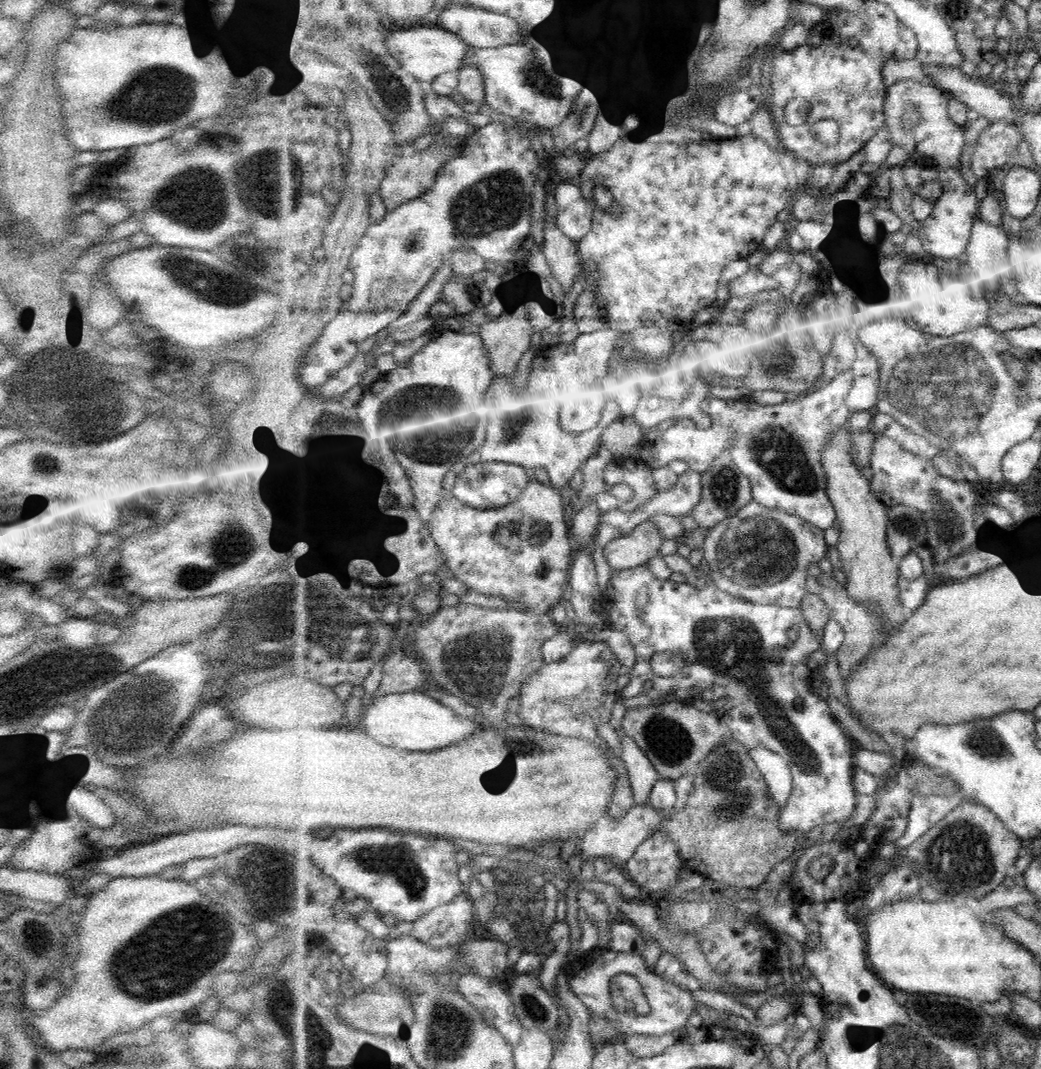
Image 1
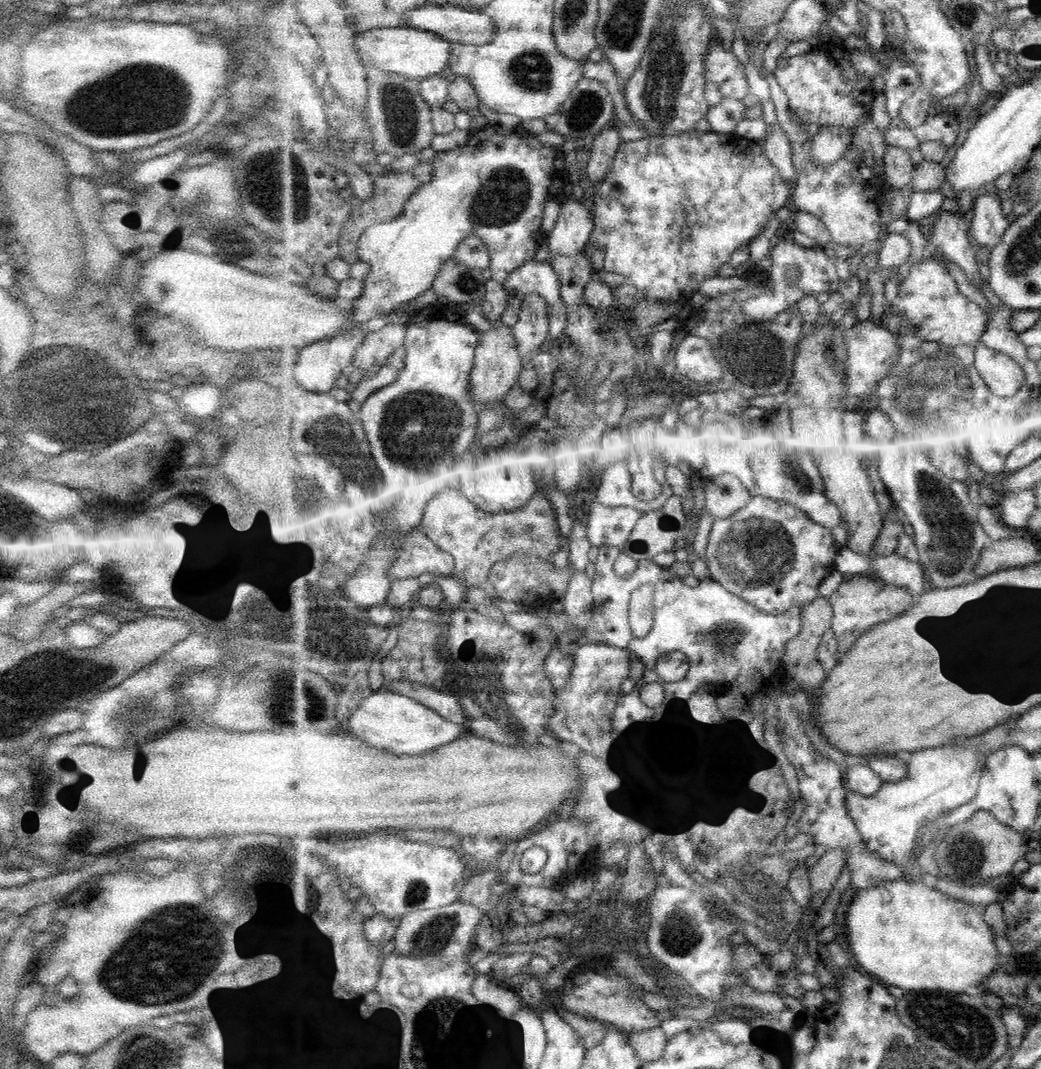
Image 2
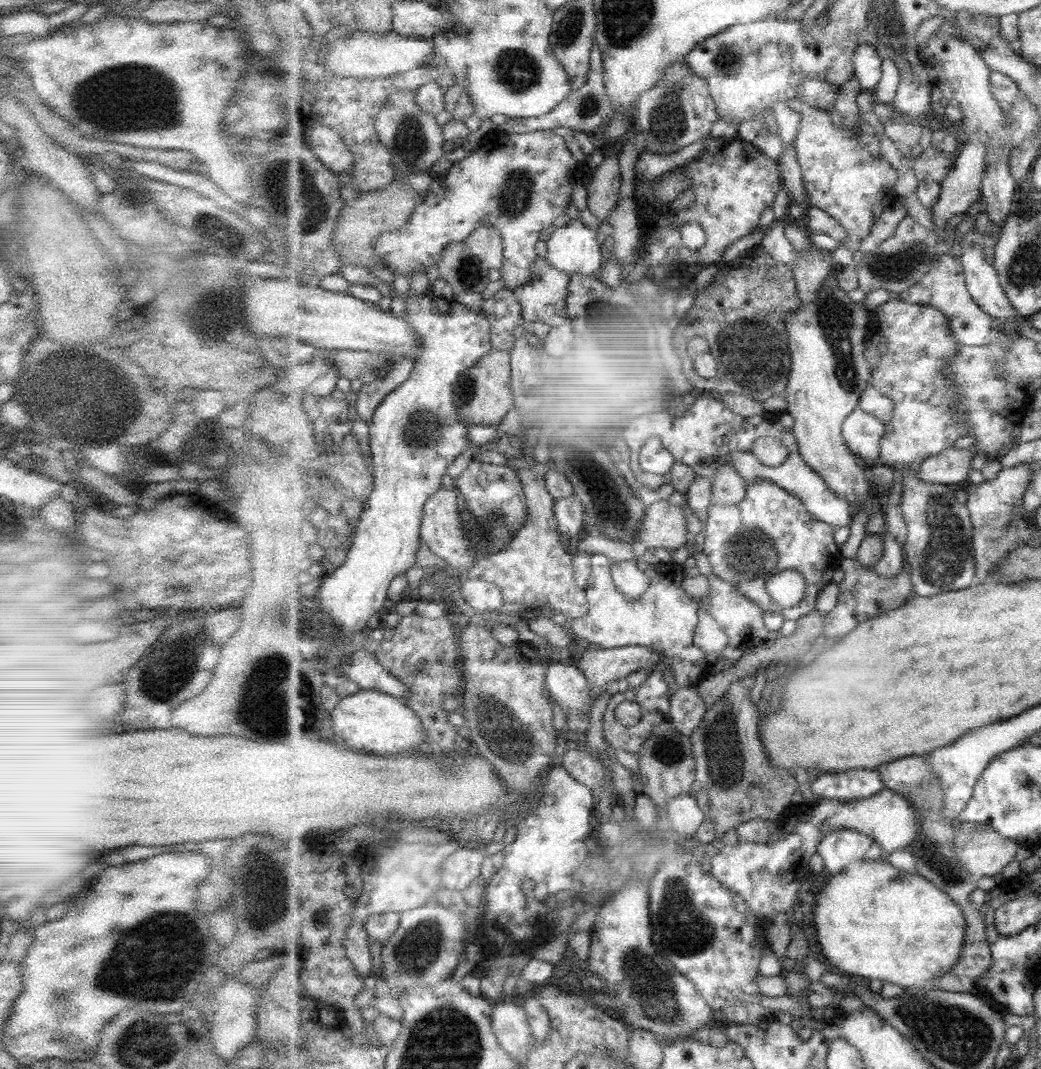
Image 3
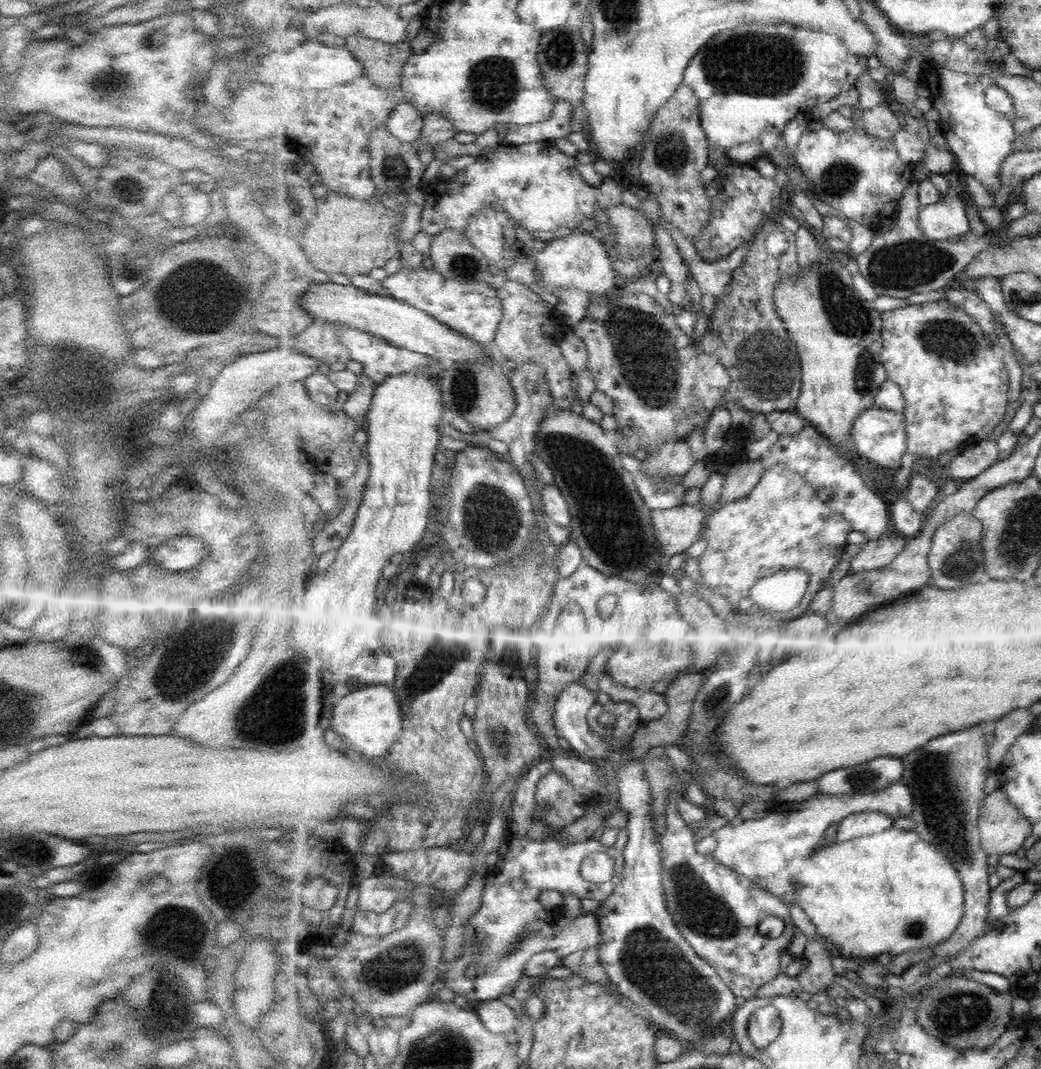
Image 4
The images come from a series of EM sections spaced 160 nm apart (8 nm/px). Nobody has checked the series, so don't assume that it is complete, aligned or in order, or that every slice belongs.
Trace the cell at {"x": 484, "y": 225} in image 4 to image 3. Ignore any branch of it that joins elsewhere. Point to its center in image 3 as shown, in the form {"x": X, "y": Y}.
{"x": 486, "y": 243}

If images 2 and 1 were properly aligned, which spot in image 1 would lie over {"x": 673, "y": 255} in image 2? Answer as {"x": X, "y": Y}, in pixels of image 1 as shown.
{"x": 672, "y": 256}

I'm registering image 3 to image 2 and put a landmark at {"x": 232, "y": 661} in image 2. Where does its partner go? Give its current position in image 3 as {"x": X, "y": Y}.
{"x": 225, "y": 662}

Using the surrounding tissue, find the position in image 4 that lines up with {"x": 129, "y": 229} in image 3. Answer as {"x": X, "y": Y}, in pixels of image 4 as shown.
{"x": 122, "y": 218}

